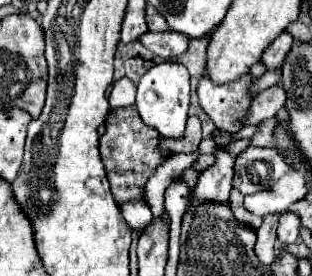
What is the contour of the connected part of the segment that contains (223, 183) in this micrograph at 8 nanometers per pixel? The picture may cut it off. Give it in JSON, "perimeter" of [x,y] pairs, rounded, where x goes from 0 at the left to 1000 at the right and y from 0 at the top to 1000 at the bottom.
{"perimeter":[[[689,475],[683,489],[689,489],[689,511],[696,511],[696,540],[689,540],[696,583],[689,583],[683,605],[638,627],[638,656],[631,656],[625,692],[619,692],[619,743],[651,743],[663,728],[728,736],[734,692],[747,685],[740,656],[747,656],[753,576],[728,547],[702,540],[702,533],[740,518],[747,504],[728,482],[702,482],[702,475]]]}

